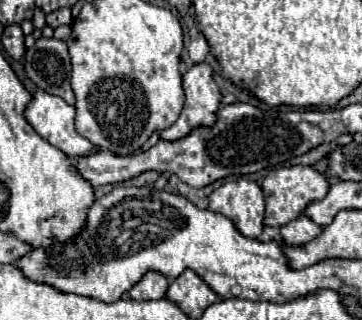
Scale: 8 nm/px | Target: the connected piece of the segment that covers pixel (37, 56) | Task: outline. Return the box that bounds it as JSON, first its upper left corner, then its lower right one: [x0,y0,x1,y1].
[25,37,75,103]

